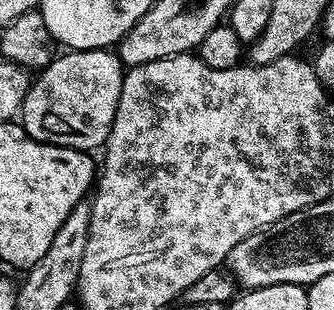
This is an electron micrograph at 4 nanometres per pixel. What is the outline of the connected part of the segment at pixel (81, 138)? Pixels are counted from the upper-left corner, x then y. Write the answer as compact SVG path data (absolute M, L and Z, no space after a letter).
M69 49L61 54L40 68L38 75L41 76L32 80L27 97L21 102L19 122L25 132L40 143L86 153L96 152L96 147L97 150L104 148L111 133L126 68L117 54L109 49Z

